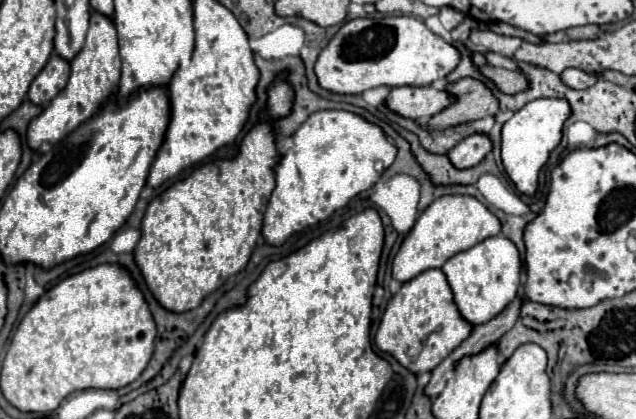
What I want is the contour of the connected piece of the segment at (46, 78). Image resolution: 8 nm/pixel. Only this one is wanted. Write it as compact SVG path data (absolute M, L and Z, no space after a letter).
M57 54L51 56L51 60L47 62L47 66L39 72L39 76L33 80L31 88L29 88L29 100L37 106L45 106L49 104L67 84L71 70L69 70L69 62L59 58Z

